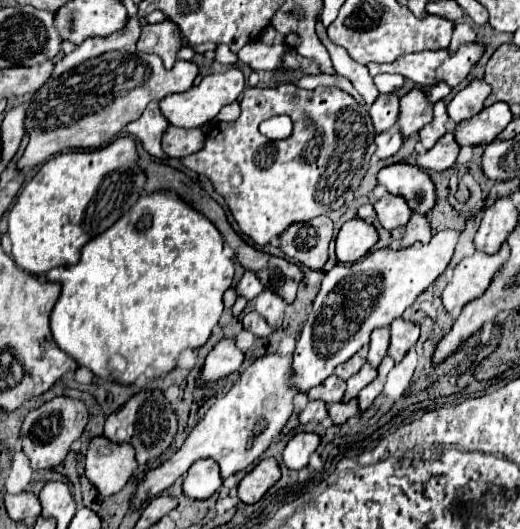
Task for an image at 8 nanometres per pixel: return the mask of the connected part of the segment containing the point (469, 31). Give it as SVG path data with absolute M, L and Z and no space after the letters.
M457 24L455 26L449 50L455 50L455 46L461 46L463 42L475 42L475 32L473 32L473 28L469 24Z

